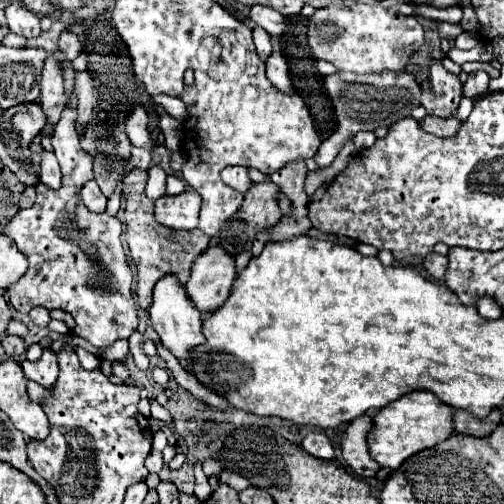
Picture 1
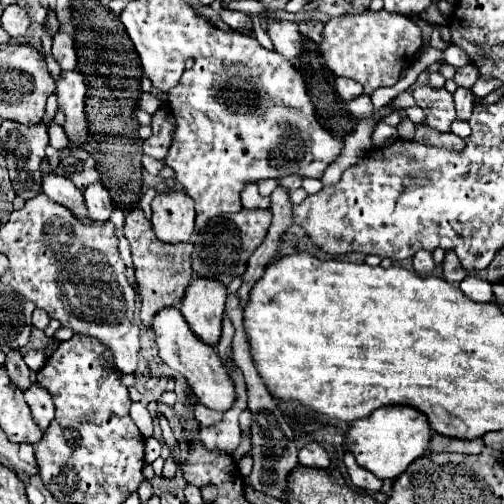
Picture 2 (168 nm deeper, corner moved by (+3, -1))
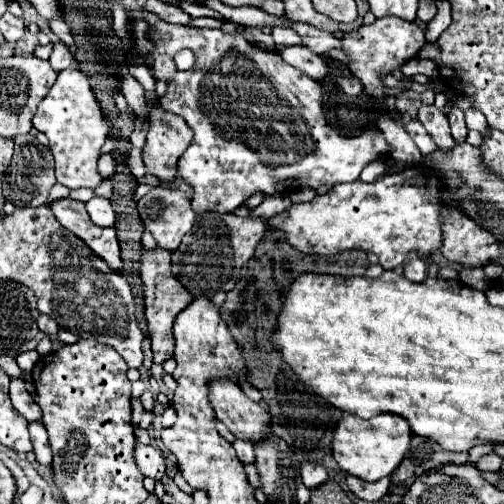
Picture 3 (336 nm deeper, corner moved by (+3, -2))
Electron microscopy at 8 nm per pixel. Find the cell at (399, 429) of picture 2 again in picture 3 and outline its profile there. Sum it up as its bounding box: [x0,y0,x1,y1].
[331,413,413,481]

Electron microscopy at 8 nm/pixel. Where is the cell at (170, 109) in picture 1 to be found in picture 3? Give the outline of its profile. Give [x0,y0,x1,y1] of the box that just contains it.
[129,65,155,91]

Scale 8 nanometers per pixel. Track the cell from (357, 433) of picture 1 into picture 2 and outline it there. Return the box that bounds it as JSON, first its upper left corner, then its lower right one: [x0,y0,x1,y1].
[345,452,383,492]

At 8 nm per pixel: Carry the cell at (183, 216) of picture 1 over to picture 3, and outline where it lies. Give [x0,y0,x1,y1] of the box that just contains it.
[139,185,195,251]

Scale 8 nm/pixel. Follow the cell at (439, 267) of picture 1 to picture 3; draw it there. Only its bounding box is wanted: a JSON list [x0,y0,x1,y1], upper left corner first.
[405,259,427,283]

